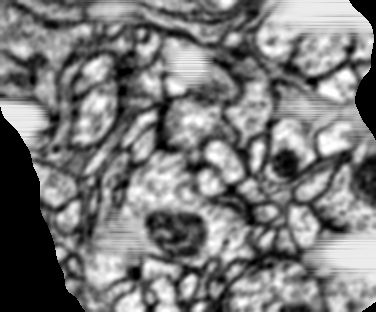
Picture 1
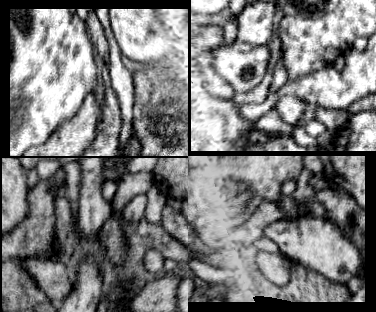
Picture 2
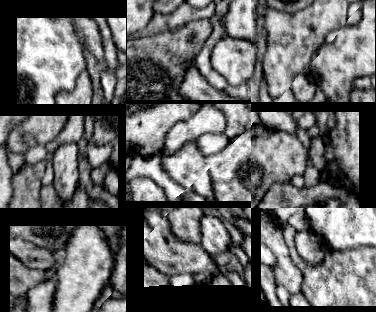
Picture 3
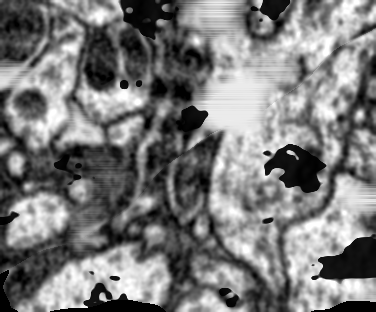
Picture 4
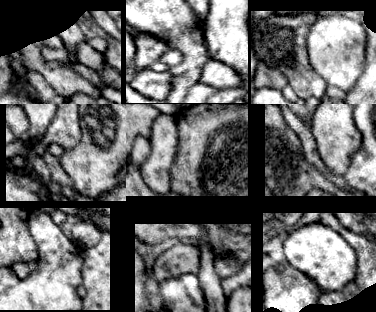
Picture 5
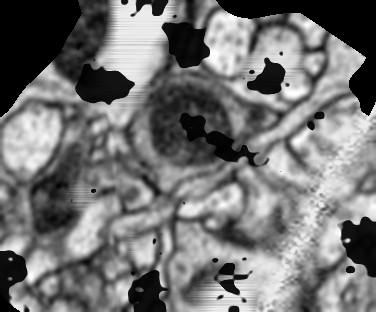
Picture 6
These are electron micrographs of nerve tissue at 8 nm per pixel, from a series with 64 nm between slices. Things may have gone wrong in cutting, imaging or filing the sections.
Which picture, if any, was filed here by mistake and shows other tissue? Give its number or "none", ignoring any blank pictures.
4

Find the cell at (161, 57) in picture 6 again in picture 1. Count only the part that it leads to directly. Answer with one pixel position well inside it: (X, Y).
(164, 0)

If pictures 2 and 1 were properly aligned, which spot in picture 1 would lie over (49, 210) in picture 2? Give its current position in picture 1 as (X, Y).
(84, 21)

